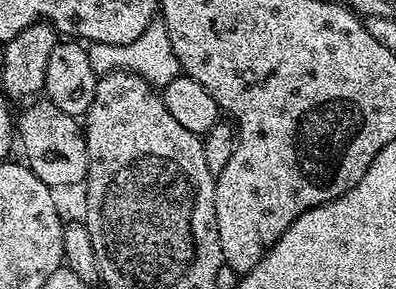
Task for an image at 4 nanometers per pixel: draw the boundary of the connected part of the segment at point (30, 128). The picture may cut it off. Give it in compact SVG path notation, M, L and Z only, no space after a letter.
M33 100L18 114L18 142L24 145L26 164L46 185L76 186L88 177L88 145L83 125L47 100Z

